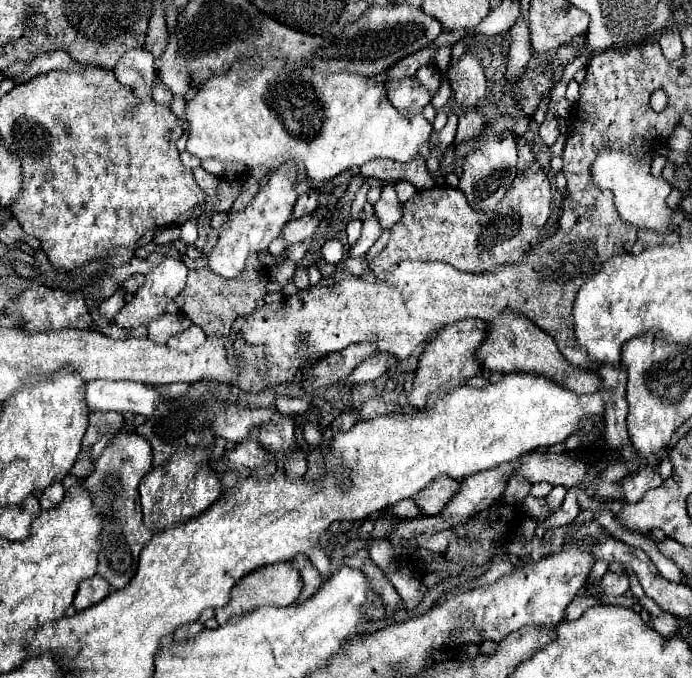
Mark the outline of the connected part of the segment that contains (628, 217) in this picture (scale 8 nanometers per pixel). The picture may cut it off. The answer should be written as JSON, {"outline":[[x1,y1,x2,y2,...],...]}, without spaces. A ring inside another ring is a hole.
{"outline":[[603,150,591,166,593,180,599,188,609,188,615,194,615,206,623,222,635,228,647,228,659,234,669,234,673,230,673,210,667,206,665,198,671,192,671,184,663,178,655,178,651,174,651,156,649,158,635,158,627,152]]}

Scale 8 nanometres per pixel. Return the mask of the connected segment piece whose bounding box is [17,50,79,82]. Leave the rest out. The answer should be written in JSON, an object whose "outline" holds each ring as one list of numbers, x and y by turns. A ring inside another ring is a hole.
{"outline":[[55,50,55,52,47,52,35,60,29,62,29,68,19,74,19,80,17,82,27,82,31,80,33,76,37,74,43,74,43,72,49,72,49,70,71,70,79,66,65,50]]}

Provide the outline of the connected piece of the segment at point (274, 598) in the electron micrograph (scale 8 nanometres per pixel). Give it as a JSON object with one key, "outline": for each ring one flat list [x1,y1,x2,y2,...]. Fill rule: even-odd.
{"outline":[[281,562,281,564,261,566,261,568,253,570,253,572,249,572,247,576,243,576,233,586,229,602,215,612,215,618,217,618,219,624,223,624,231,616,241,616,241,614,251,612,253,608,259,608,259,606,289,606,289,604,293,604,297,600,301,588,303,588,303,580,301,580,299,570,293,564]]}

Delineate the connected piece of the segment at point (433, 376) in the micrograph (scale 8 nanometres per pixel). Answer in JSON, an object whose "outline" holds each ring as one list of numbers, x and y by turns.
{"outline":[[469,318,469,320,459,320,457,324,449,324,441,332,437,332,437,336,427,344,425,352,421,354,419,368,415,372,413,390,409,394,411,406,423,408,427,402,427,396,435,392,439,386,443,386,445,382,459,382,481,374,481,364,477,362,477,350,485,340,485,334,487,334,485,328,487,328,487,322,479,318]]}

